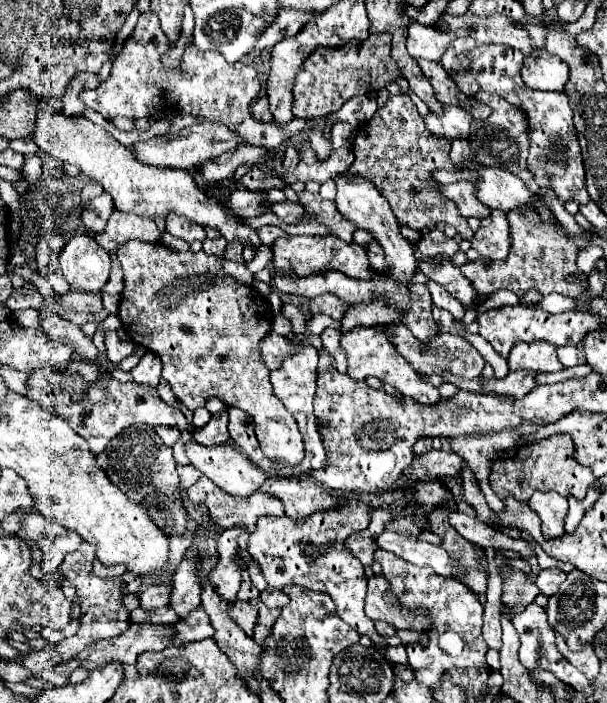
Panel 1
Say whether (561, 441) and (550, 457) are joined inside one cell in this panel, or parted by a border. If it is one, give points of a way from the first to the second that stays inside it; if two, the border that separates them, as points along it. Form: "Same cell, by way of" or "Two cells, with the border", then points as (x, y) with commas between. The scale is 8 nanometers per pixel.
Same cell, by way of (551, 450)

